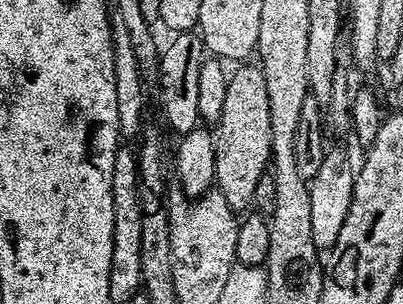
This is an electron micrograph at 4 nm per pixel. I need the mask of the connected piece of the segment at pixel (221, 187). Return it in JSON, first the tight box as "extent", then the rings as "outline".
{"extent":[214,66,272,210],"outline":[[[240,66],[237,72],[233,71],[228,78],[228,85],[226,86],[226,103],[222,105],[222,118],[214,125],[214,139],[216,141],[216,183],[214,185],[215,191],[222,194],[222,198],[226,198],[226,202],[232,208],[243,210],[244,207],[249,207],[254,198],[254,190],[258,186],[258,178],[262,178],[262,174],[269,171],[270,161],[272,159],[272,147],[270,146],[270,97],[266,94],[266,78],[262,75],[259,67],[252,66],[252,68],[244,68],[248,66]]]}

